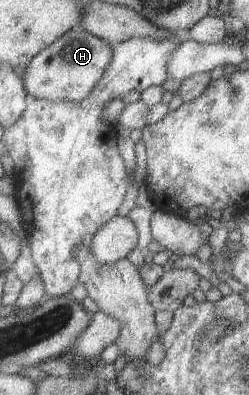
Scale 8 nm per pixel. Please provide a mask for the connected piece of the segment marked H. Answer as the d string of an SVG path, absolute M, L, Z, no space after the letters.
M77 26L38 51L19 77L28 98L46 102L81 101L93 89L95 82L99 81L110 59L109 44Z

